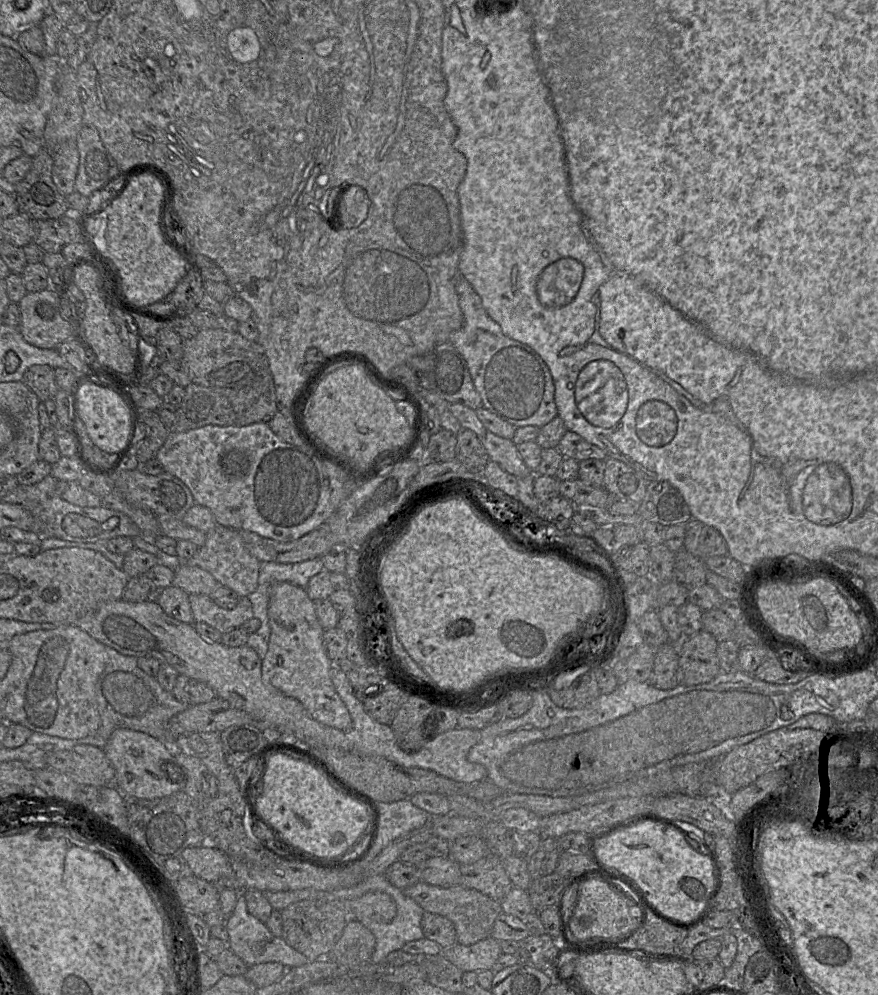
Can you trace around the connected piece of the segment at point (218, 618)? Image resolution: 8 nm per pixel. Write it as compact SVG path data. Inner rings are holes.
M202 594L189 595L189 602L195 622L208 624L222 634L239 628L254 618L248 597L241 597L233 609L224 609L209 596Z

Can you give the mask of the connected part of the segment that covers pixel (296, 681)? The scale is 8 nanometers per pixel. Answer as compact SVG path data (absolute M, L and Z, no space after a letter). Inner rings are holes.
M277 582L269 588L268 618L270 638L268 651L261 663L264 683L280 693L298 700L319 723L348 730L352 719L330 678L332 661L323 642L321 626L306 588L289 582Z

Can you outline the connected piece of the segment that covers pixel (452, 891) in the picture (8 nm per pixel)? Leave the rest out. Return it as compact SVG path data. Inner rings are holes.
M420 881L402 891L419 904L425 912L438 914L449 919L456 930L456 942L461 945L472 945L490 937L496 918L502 913L499 901L476 889L462 885L443 888Z

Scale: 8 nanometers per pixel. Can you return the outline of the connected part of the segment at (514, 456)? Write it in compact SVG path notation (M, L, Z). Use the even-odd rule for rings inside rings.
M489 431L482 438L490 461L497 463L504 471L522 478L532 473L518 454L516 444L511 439L502 438Z

